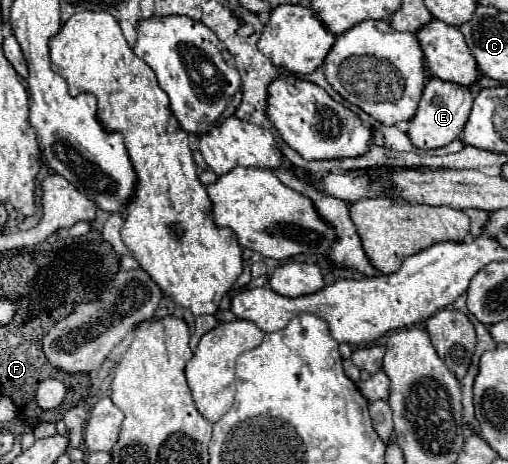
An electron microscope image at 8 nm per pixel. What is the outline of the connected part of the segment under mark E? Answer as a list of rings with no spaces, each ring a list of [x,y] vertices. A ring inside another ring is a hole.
[[[430,78],[428,84],[422,88],[422,98],[416,108],[416,114],[408,120],[408,136],[412,144],[420,150],[432,150],[450,144],[464,130],[470,108],[472,108],[472,94],[466,86]]]

